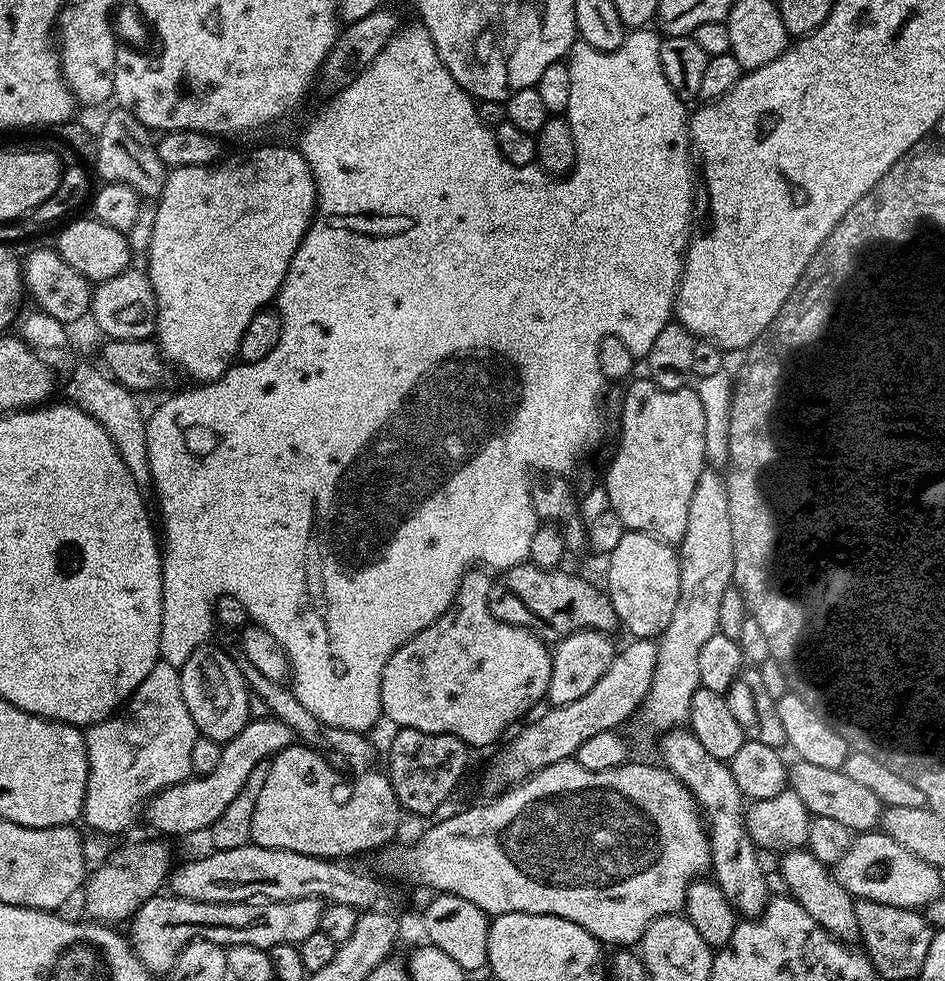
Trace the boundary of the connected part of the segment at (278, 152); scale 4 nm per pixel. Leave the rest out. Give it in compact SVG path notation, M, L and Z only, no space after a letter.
M268 144L265 148L256 148L253 152L244 152L241 156L234 157L233 160L226 160L202 166L182 166L169 171L162 194L155 205L154 238L146 253L148 281L152 283L158 305L155 335L158 337L160 351L166 357L169 365L177 364L192 379L192 382L217 380L225 370L232 367L240 351L242 334L246 334L246 326L250 326L250 318L254 318L256 312L271 305L277 299L290 262L306 230L312 224L312 217L316 214L316 183L310 166L299 147L283 148L280 144Z

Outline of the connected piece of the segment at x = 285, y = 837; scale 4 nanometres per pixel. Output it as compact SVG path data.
M294 742L289 748L283 748L277 756L271 757L270 763L267 765L268 773L266 774L266 782L262 785L262 791L258 794L258 803L254 806L254 819L250 822L250 834L252 835L251 843L262 846L263 848L273 848L274 850L294 850L298 854L306 854L307 856L321 856L324 860L340 860L341 858L352 858L348 856L356 856L359 852L372 852L383 849L385 846L391 845L392 840L396 836L396 831L400 828L400 816L402 817L402 809L398 798L394 794L394 786L391 780L383 771L380 772L364 772L357 780L351 780L348 776L343 776L334 765L328 760L320 757L321 753L311 746L305 746L303 743Z

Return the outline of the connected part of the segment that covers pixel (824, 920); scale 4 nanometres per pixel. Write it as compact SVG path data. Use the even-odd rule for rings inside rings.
M792 849L779 860L781 862L778 863L778 869L786 880L788 891L800 903L802 910L806 910L806 914L810 914L814 922L821 924L837 940L843 940L849 946L855 945L860 938L856 900L849 892L842 890L829 865L818 862L814 854L803 849Z

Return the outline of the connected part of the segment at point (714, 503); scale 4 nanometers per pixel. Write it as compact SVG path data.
M705 470L694 486L694 498L690 498L690 518L686 522L686 534L678 545L680 557L680 593L678 606L674 606L674 618L670 626L658 637L658 662L654 668L654 682L640 708L634 715L634 725L644 736L659 738L665 732L687 725L690 702L699 690L698 654L702 646L720 631L718 609L722 606L722 594L733 587L734 534L730 522L730 502L725 477L712 470Z

